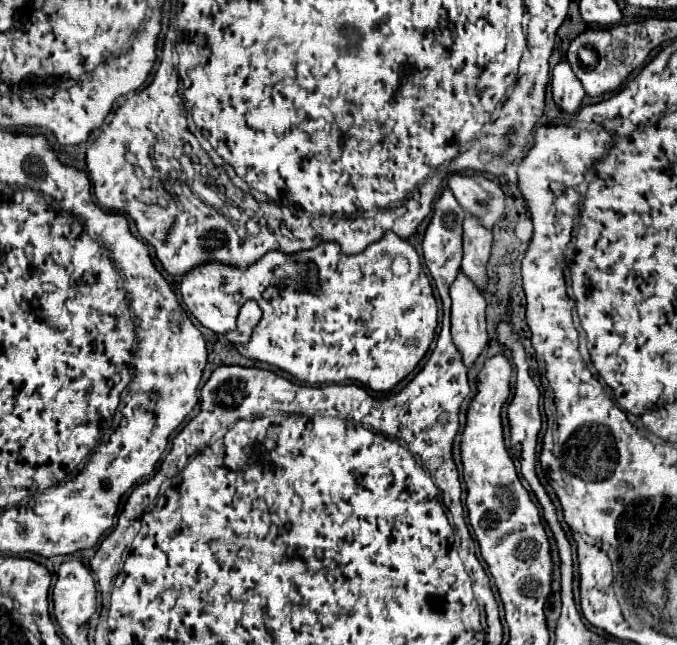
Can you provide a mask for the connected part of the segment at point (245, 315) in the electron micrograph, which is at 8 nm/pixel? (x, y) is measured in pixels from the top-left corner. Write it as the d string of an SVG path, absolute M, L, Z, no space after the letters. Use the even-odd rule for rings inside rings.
M248 300L248 302L242 306L242 314L240 314L240 320L242 320L242 326L238 326L240 334L250 336L250 334L252 334L252 328L260 322L260 318L262 318L262 310L260 310L260 306L256 304L256 300Z

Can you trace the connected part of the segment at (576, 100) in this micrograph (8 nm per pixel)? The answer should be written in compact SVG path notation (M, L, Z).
M560 62L552 70L552 96L554 96L556 106L562 112L576 114L582 106L584 88L582 88L580 80L574 76L568 62Z

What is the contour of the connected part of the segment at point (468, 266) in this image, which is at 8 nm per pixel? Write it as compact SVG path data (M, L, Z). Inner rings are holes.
M472 216L464 220L464 260L462 272L476 284L476 288L484 290L488 286L486 264L492 250L492 232L482 228L480 222Z

